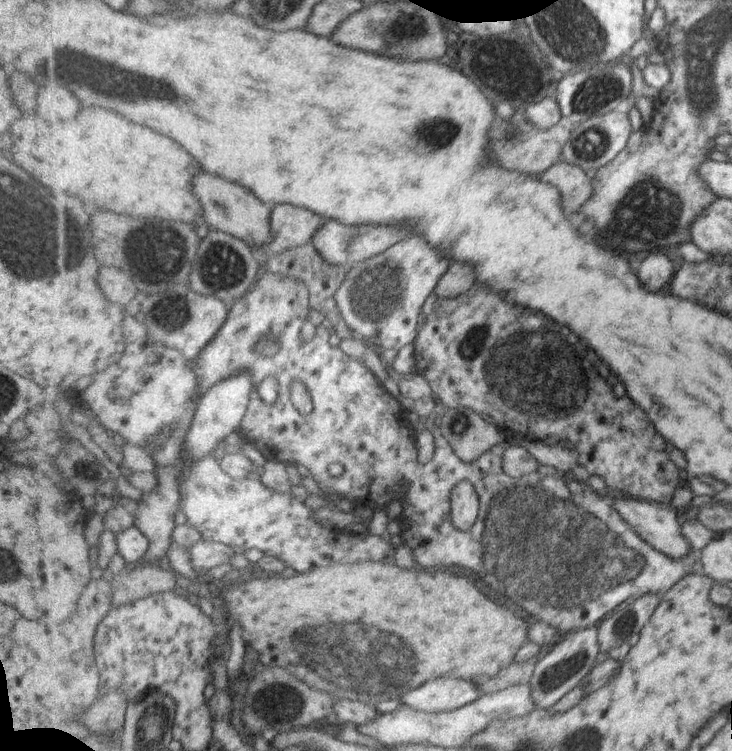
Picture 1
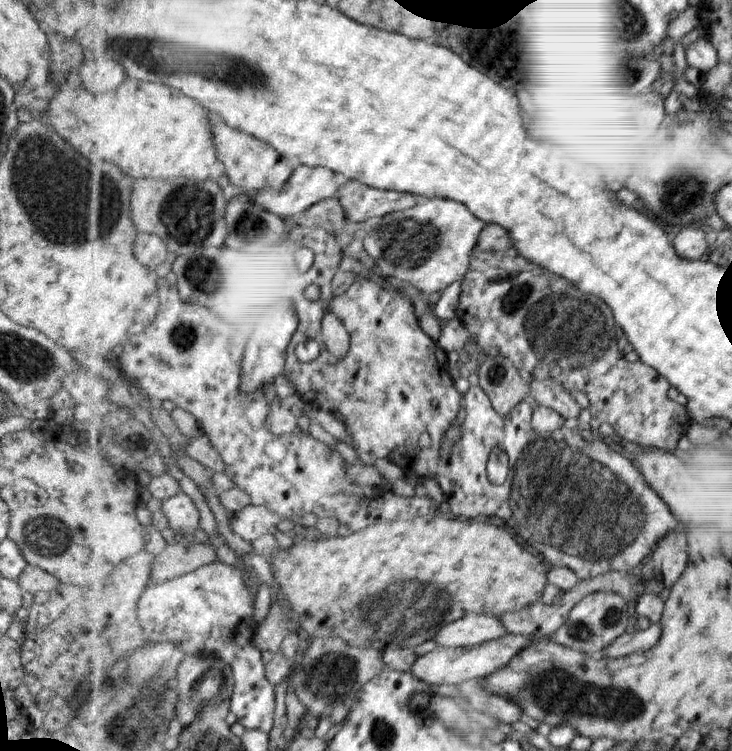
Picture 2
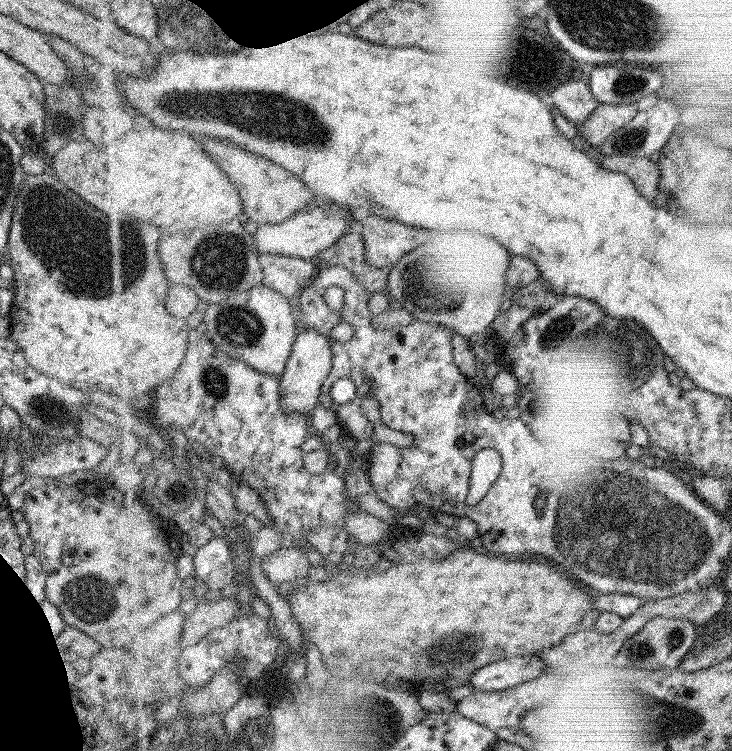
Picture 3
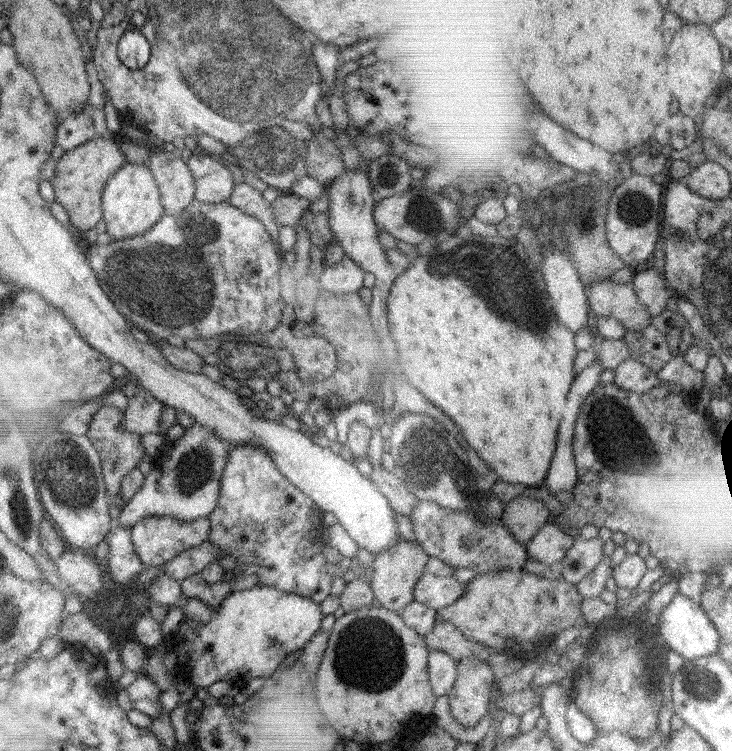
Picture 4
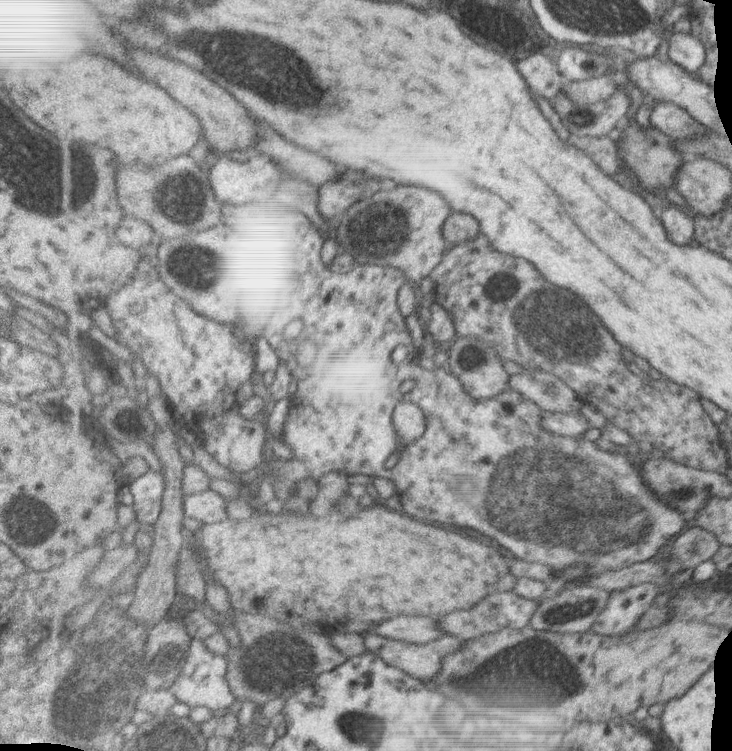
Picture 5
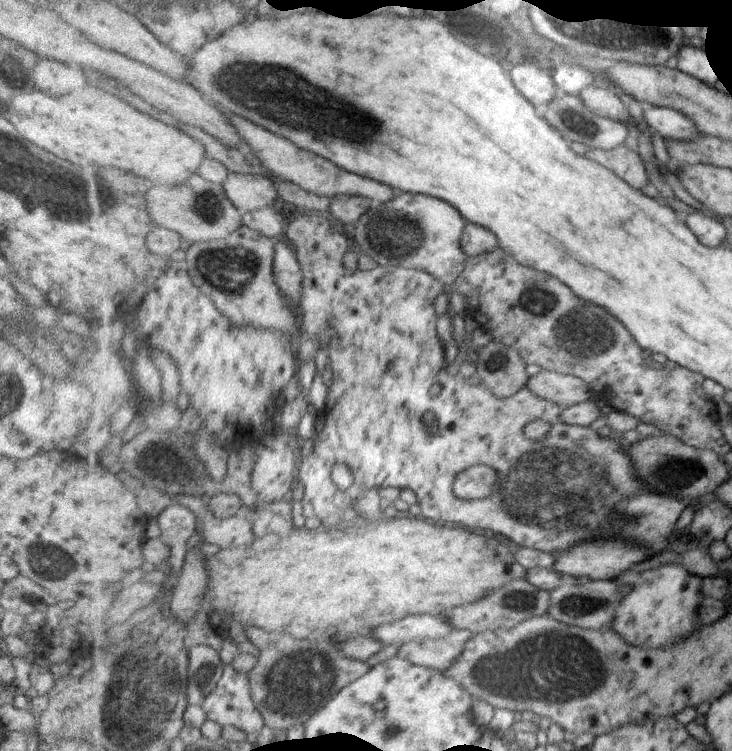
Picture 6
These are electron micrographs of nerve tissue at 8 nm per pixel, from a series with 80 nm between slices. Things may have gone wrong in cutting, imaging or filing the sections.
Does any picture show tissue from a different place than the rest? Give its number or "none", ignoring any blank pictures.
4

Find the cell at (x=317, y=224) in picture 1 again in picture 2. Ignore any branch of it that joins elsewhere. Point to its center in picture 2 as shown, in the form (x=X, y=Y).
(x=311, y=184)

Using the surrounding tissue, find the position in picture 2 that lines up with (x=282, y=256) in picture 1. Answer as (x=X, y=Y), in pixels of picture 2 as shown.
(x=311, y=213)

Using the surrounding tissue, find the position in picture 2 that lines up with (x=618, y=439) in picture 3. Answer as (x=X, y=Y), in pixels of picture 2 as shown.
(x=564, y=408)

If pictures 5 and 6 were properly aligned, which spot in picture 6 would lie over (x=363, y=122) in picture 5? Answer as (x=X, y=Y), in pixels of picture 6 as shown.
(x=364, y=133)

